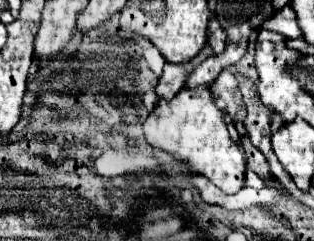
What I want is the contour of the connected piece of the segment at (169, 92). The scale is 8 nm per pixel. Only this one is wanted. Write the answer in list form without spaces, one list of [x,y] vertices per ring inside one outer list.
[[[205,45],[205,49],[203,49],[193,61],[189,61],[189,63],[181,63],[181,65],[165,63],[165,67],[163,67],[163,75],[161,75],[161,79],[159,79],[157,87],[155,87],[157,101],[159,101],[159,99],[165,99],[165,101],[173,99],[173,97],[177,95],[177,91],[183,87],[185,77],[187,77],[187,75],[189,75],[201,61],[205,61],[211,53],[213,53],[211,47]]]

